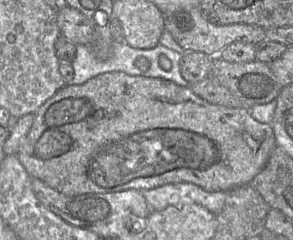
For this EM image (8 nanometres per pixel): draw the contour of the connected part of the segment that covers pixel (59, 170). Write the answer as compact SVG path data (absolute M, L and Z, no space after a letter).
M114 71L97 75L81 85L65 85L49 98L35 113L34 122L22 140L17 158L32 178L37 178L66 196L86 193L113 193L130 189L144 191L165 184L193 183L206 191L229 191L235 187L250 184L265 167L277 143L270 124L255 120L250 109L224 107L211 104L195 95L190 86L181 87L160 78L131 76Z

